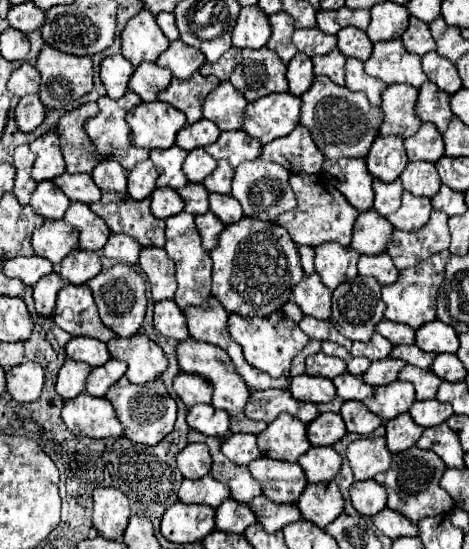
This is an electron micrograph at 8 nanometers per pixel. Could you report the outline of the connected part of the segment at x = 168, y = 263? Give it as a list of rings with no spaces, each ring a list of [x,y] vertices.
[[[142,248],[138,264],[150,280],[154,302],[174,298],[176,294],[174,264],[170,256],[164,252],[164,248]]]

